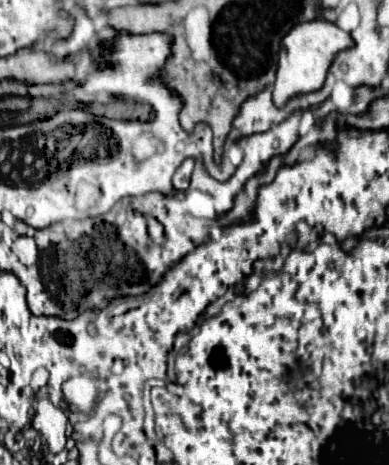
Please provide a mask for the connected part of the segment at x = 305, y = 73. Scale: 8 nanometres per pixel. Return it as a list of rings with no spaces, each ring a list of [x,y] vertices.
[[[316,19],[314,23],[300,23],[298,27],[294,27],[294,31],[290,31],[290,35],[286,35],[286,39],[282,41],[278,73],[274,83],[274,105],[284,107],[296,95],[322,89],[334,57],[340,51],[350,49],[352,45],[354,45],[352,35],[326,19]]]

